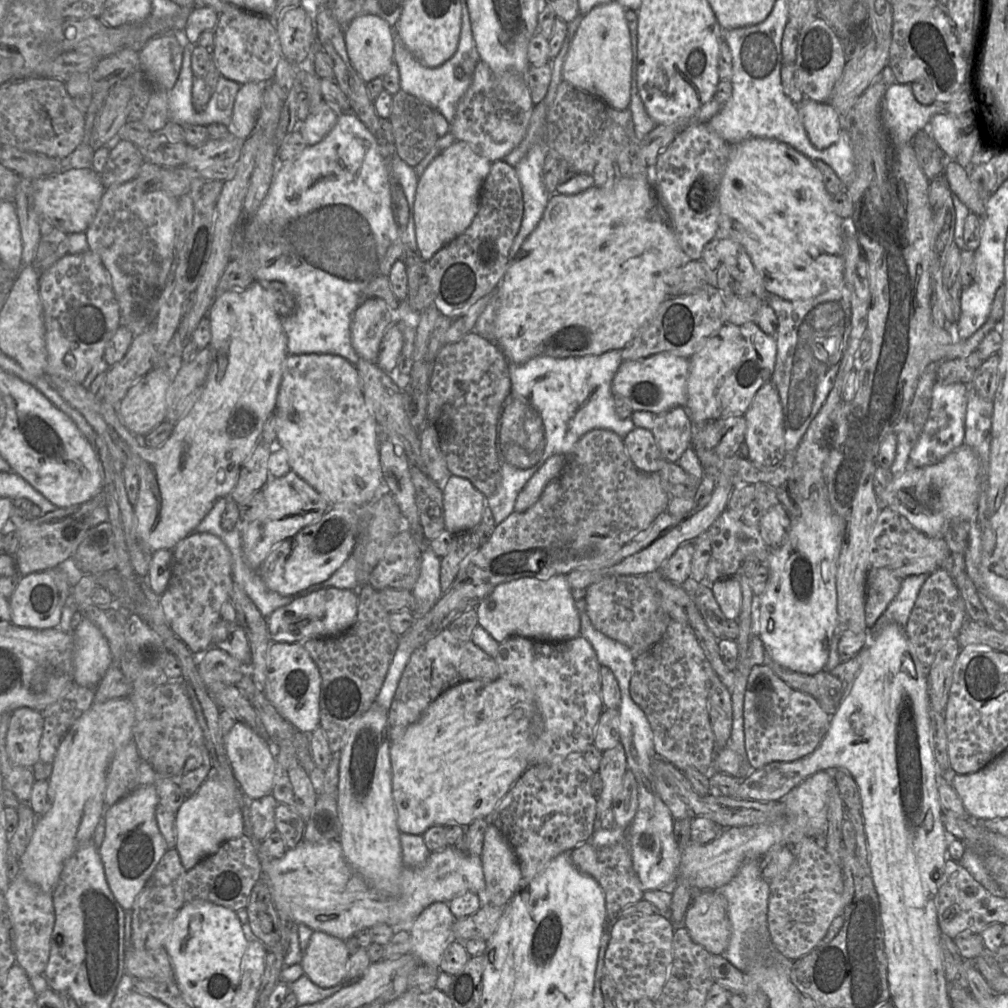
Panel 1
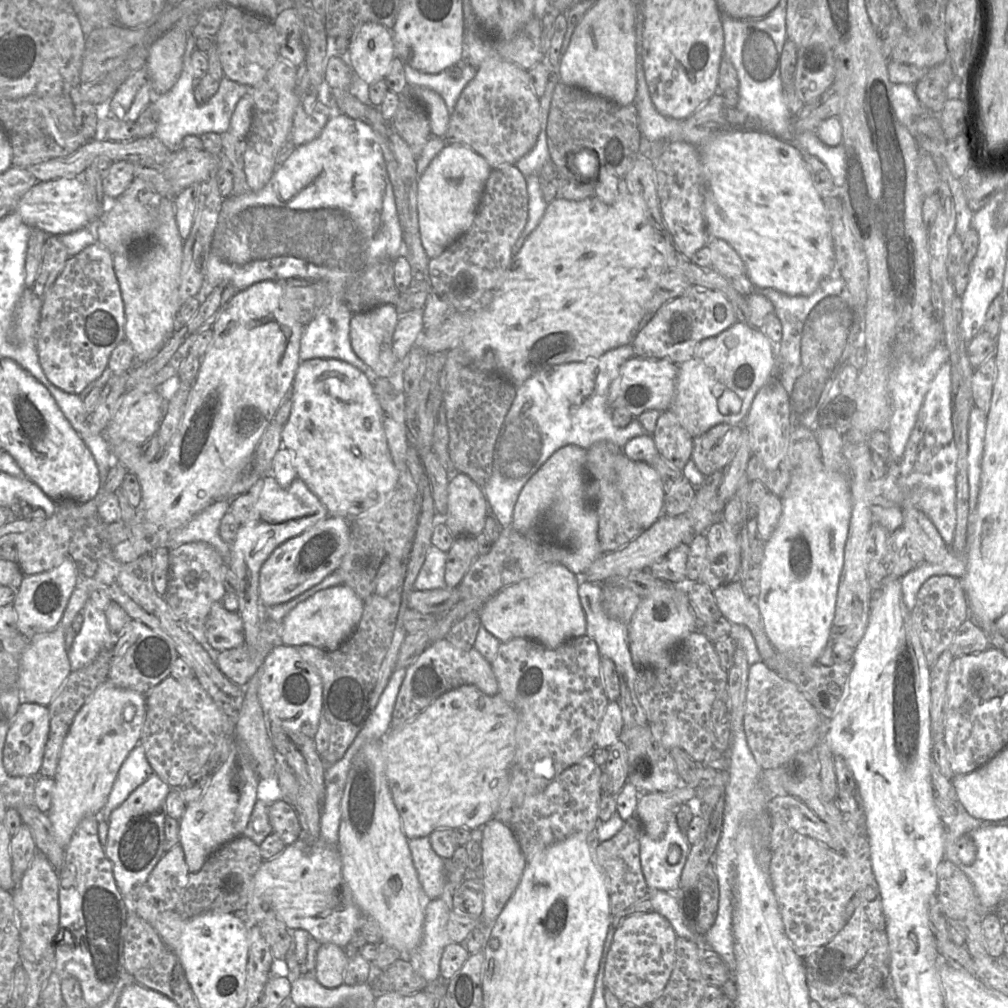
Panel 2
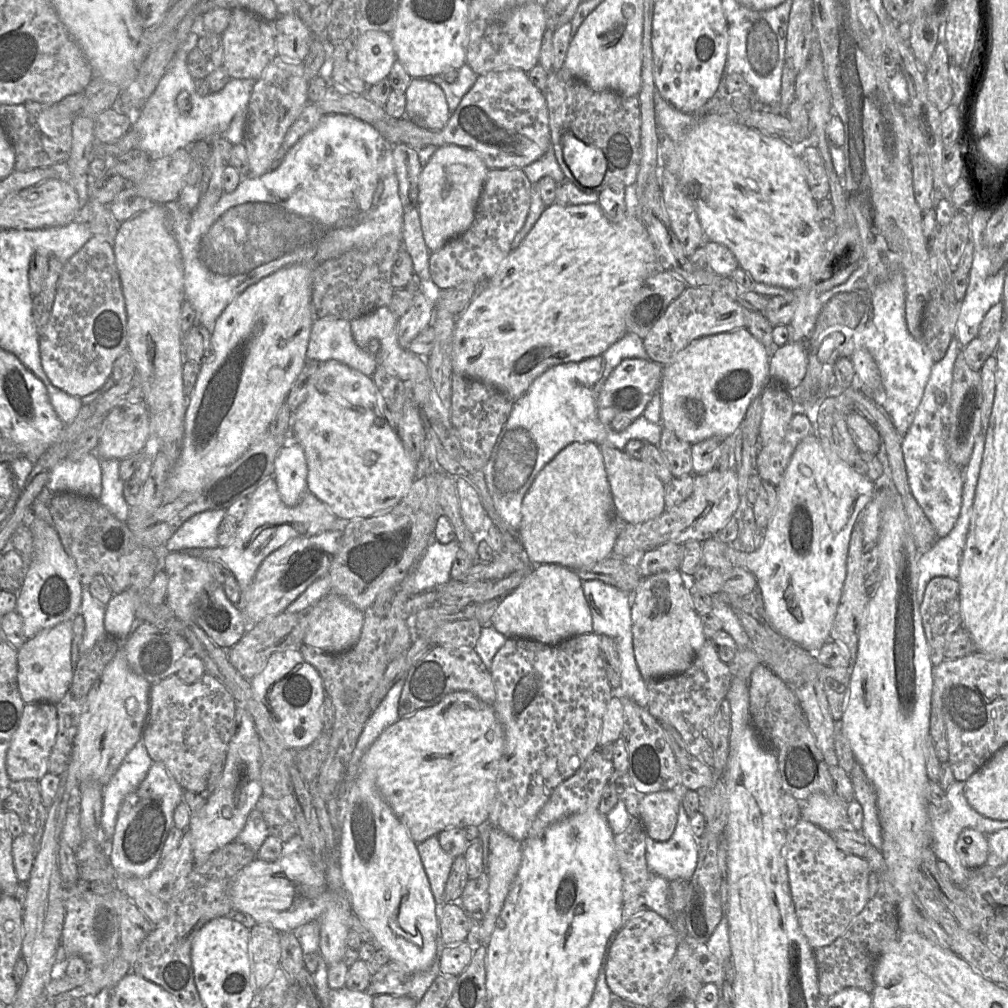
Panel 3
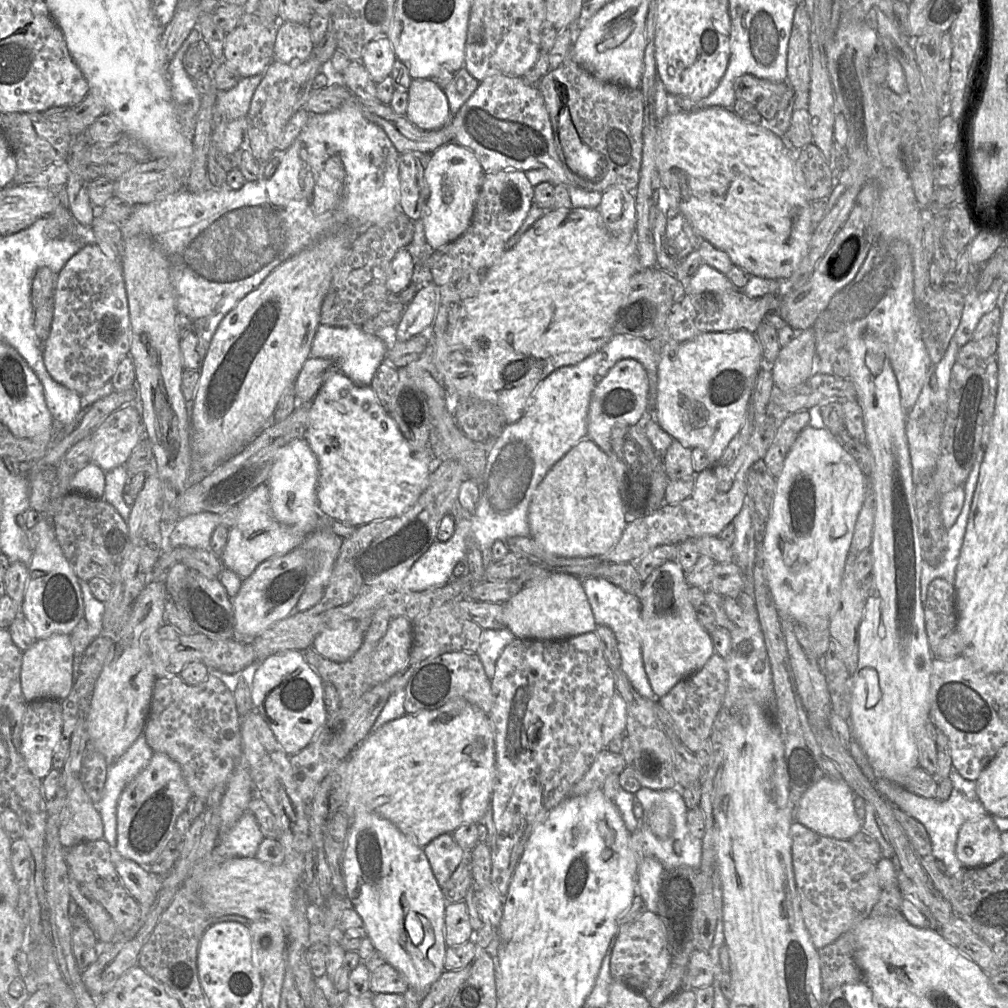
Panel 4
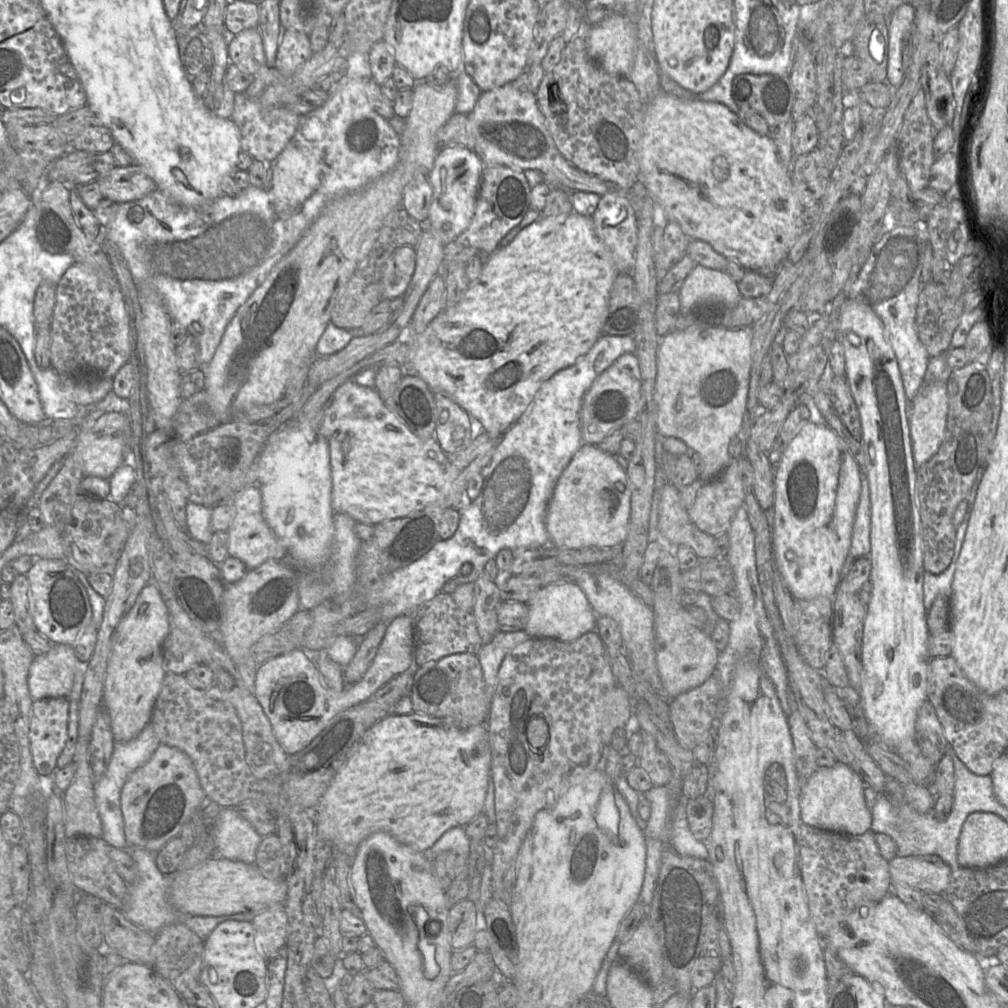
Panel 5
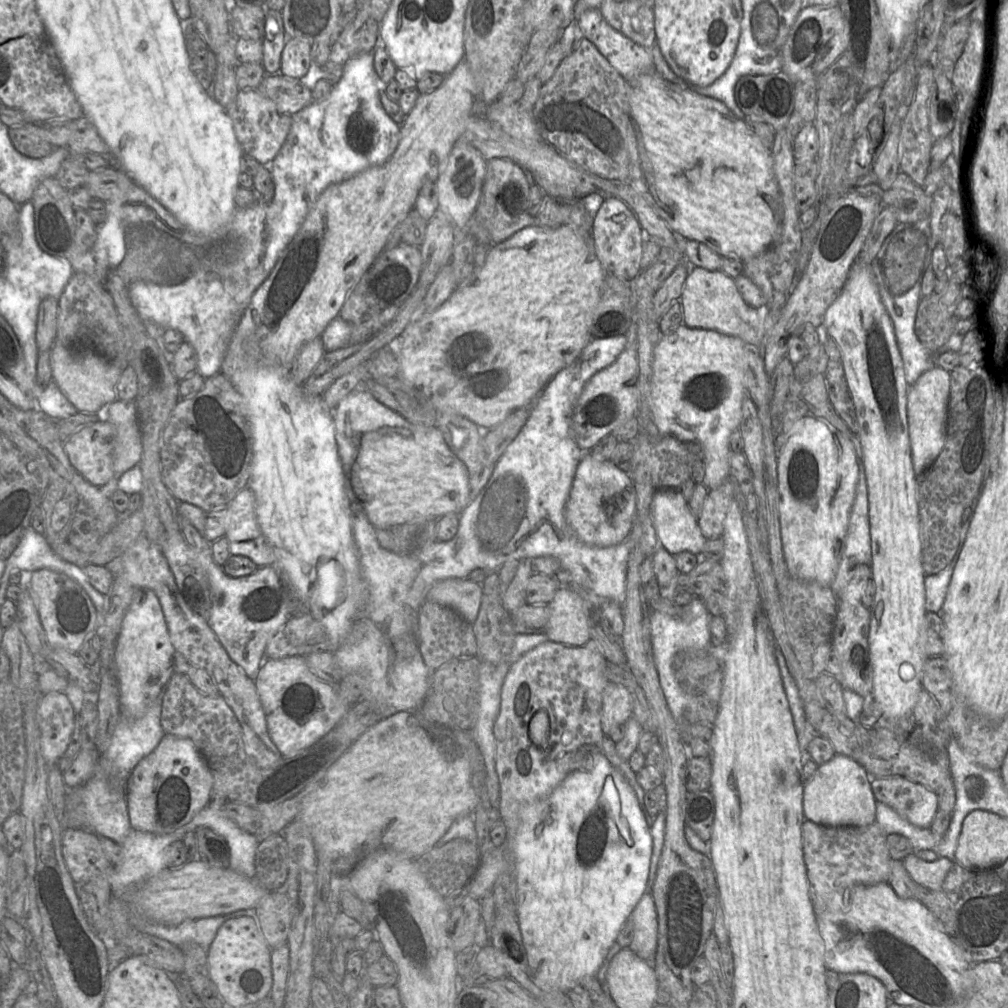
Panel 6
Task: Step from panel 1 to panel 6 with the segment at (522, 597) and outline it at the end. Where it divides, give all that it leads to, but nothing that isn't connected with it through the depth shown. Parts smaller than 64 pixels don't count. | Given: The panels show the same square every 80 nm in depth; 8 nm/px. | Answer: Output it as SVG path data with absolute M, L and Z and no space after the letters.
M562 585L548 603L548 608L550 615L544 633L549 640L568 646L583 646L589 641L591 637L587 604L571 585Z

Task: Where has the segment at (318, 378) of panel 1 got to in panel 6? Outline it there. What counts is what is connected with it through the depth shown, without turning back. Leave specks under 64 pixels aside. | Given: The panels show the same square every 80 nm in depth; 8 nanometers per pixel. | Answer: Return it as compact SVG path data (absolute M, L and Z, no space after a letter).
M365 388L350 392L333 412L335 436L347 488L361 503L375 528L392 527L414 520L460 514L472 501L469 473L464 463L446 444L437 426L411 424L398 413L377 401Z

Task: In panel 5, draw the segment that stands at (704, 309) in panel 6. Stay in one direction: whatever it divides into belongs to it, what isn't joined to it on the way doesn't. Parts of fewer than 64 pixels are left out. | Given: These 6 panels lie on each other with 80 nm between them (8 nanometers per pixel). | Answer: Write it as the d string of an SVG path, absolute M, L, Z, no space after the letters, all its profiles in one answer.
M696 264L680 291L682 314L699 311L705 306L734 308L742 298L736 283L724 270Z

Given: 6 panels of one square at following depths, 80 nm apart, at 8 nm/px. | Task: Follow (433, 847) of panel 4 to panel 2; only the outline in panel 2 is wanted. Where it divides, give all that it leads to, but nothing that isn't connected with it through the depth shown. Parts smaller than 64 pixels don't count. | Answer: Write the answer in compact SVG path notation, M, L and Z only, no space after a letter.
M429 837L408 840L413 864L430 900L440 898L447 882L447 861L432 849Z

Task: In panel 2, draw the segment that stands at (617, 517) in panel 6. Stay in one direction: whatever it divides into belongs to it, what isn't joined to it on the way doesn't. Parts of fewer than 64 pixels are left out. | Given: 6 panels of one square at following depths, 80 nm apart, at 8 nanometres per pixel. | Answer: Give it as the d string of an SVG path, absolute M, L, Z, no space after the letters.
M569 444L555 451L526 482L516 501L512 527L541 544L547 564L560 563L577 576L601 556L598 515L586 496L587 449Z

